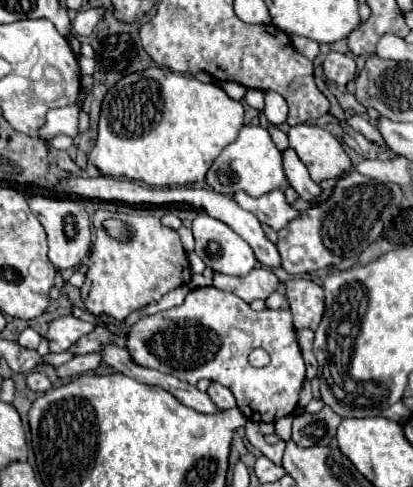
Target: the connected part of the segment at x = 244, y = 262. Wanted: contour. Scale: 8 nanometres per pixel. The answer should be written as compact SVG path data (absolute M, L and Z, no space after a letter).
M200 212L193 220L193 236L197 256L215 272L245 276L257 262L251 246L241 236L205 212Z

